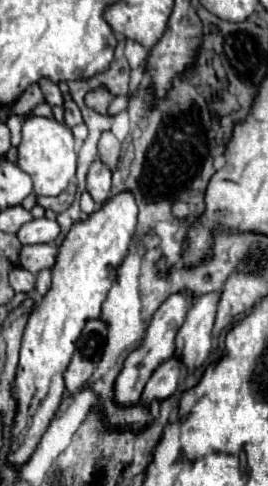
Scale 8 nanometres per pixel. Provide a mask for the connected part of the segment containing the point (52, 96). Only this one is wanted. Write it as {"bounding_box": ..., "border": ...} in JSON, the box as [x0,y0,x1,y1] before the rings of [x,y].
{"bounding_box":[39,78,63,106],"border":[[[41,78],[41,80],[39,80],[39,86],[41,86],[43,96],[45,96],[45,100],[47,100],[49,104],[53,104],[53,106],[61,106],[63,96],[61,96],[61,92],[59,92],[59,88],[57,88],[55,82],[51,82],[49,78]]]}

